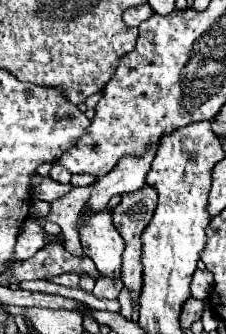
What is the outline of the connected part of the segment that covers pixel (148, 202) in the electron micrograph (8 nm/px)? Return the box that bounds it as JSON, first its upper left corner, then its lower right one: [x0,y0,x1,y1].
[113,184,157,304]

